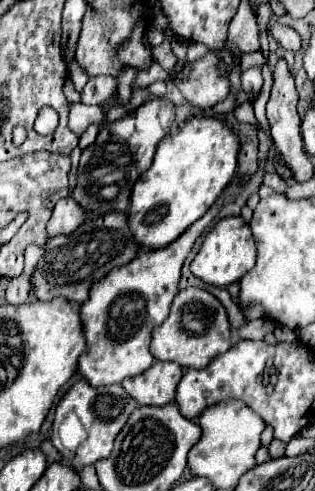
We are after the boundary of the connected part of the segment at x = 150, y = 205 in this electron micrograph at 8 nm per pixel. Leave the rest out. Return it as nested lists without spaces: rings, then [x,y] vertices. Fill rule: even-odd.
[[[193,116],[175,134],[165,136],[151,168],[143,172],[131,194],[129,224],[137,244],[163,248],[199,220],[235,178],[239,148],[233,128],[213,116]]]

